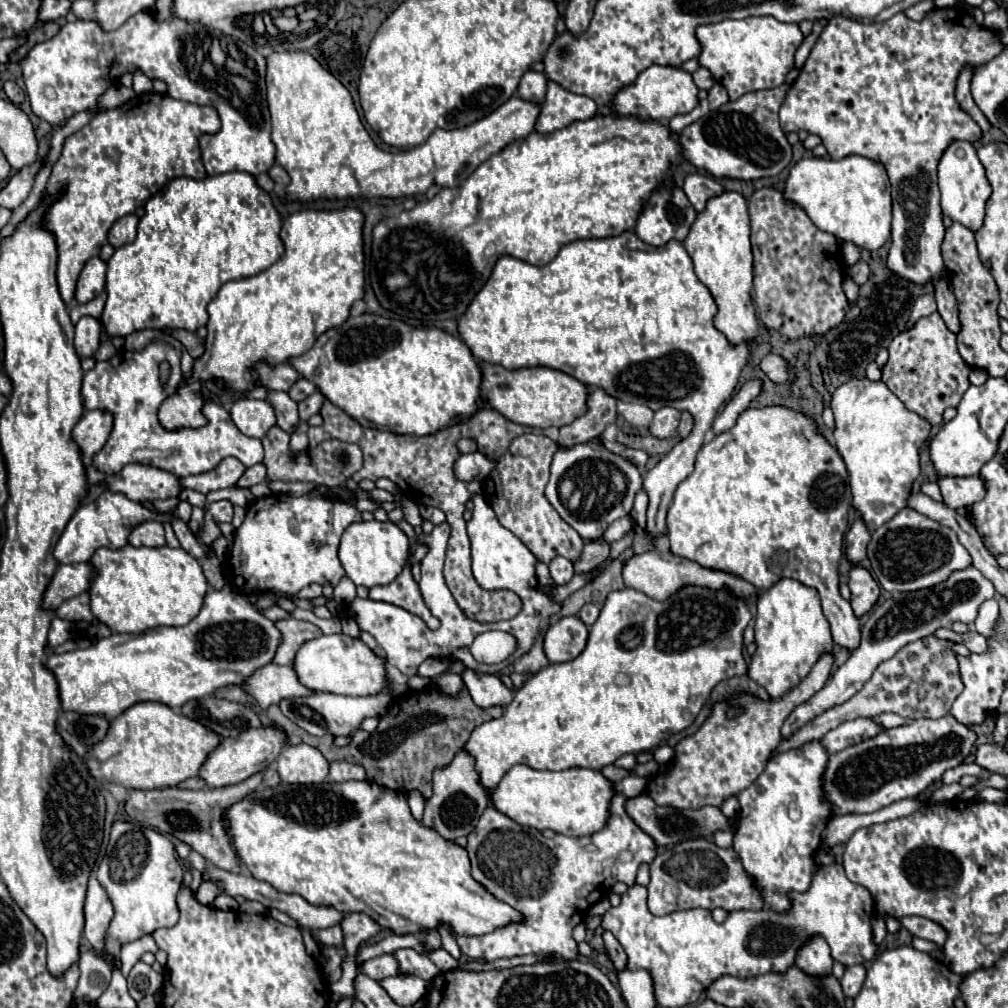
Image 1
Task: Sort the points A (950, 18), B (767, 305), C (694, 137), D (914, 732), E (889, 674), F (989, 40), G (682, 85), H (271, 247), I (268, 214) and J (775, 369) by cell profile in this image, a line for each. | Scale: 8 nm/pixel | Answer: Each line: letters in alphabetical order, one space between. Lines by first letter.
A F
B
C
D
E
G
H I
J

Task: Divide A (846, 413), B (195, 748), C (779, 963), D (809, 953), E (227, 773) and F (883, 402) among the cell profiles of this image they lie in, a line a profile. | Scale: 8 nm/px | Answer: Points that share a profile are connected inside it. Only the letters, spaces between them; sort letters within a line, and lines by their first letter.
A F
B
C
D
E

